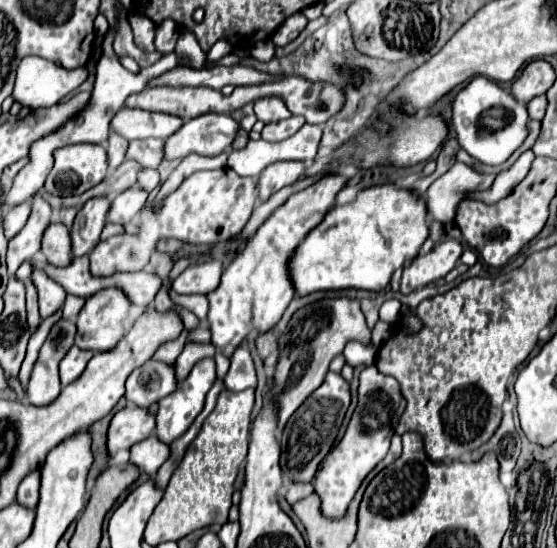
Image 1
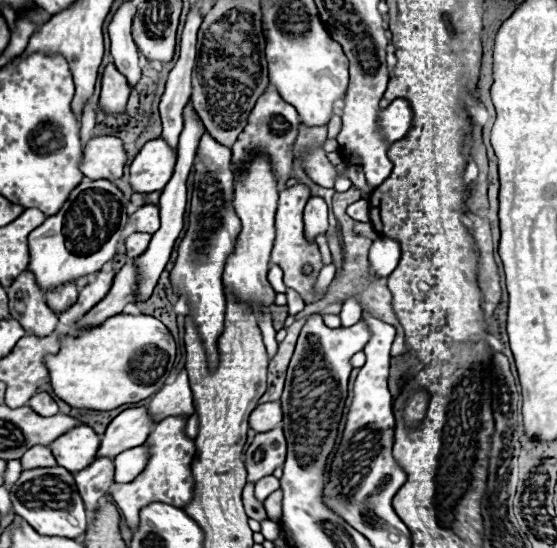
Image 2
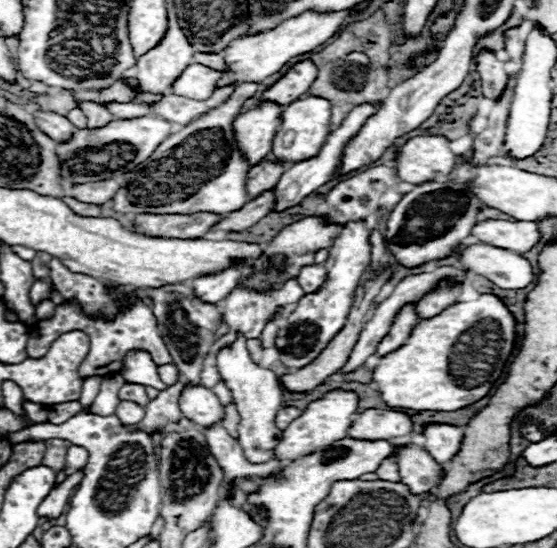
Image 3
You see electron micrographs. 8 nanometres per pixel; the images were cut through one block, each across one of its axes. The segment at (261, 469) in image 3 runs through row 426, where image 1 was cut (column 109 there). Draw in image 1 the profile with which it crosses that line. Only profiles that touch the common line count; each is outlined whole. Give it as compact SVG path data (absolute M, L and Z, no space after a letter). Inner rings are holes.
M130 188L126 192L122 192L120 196L116 196L110 204L110 212L108 212L108 222L112 224L122 224L126 226L144 206L148 194L142 188Z

